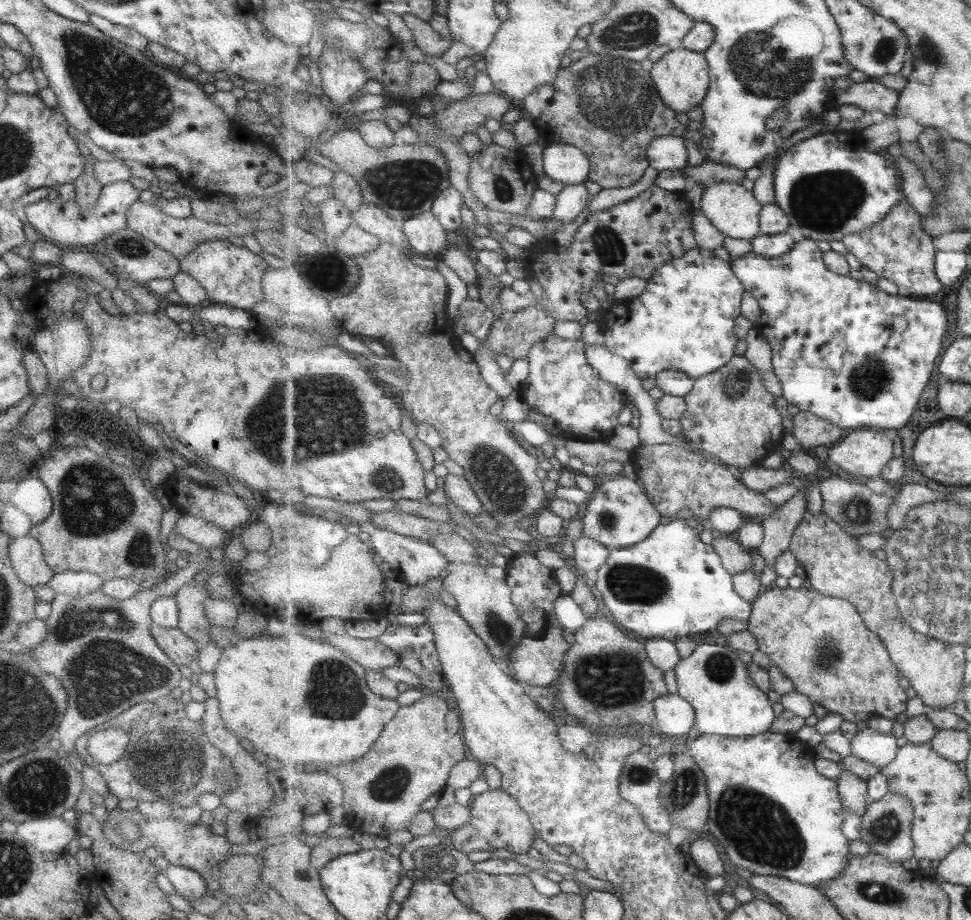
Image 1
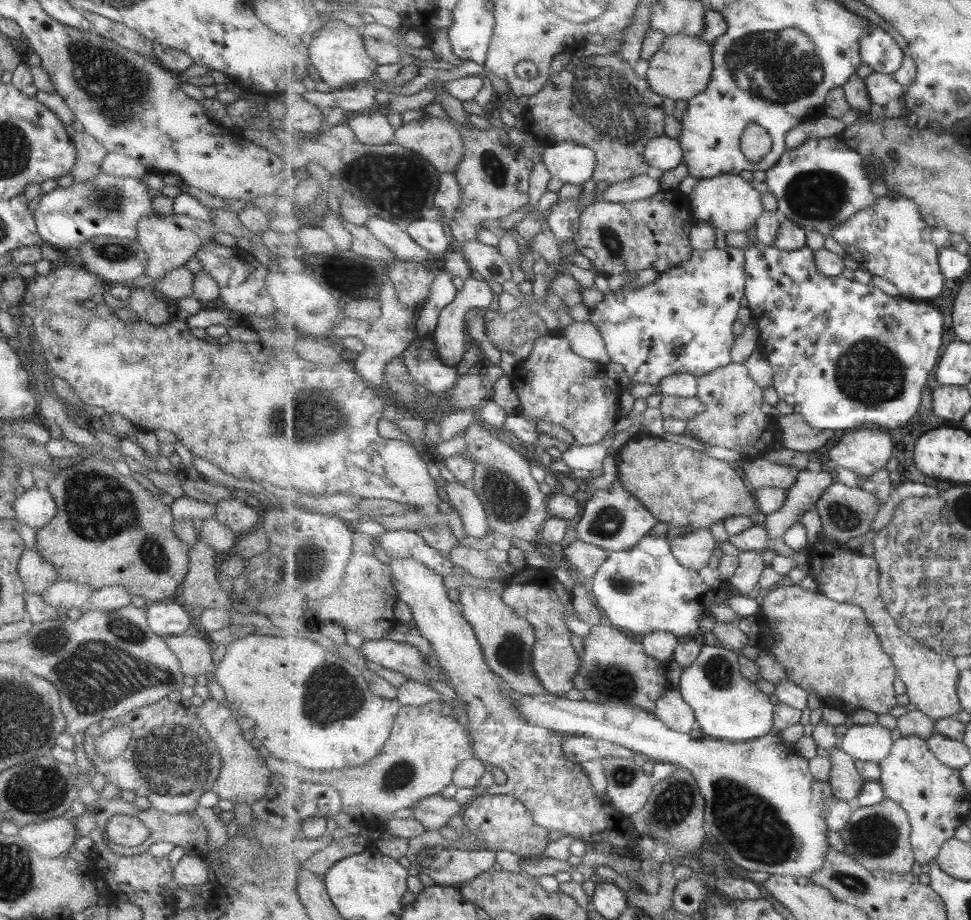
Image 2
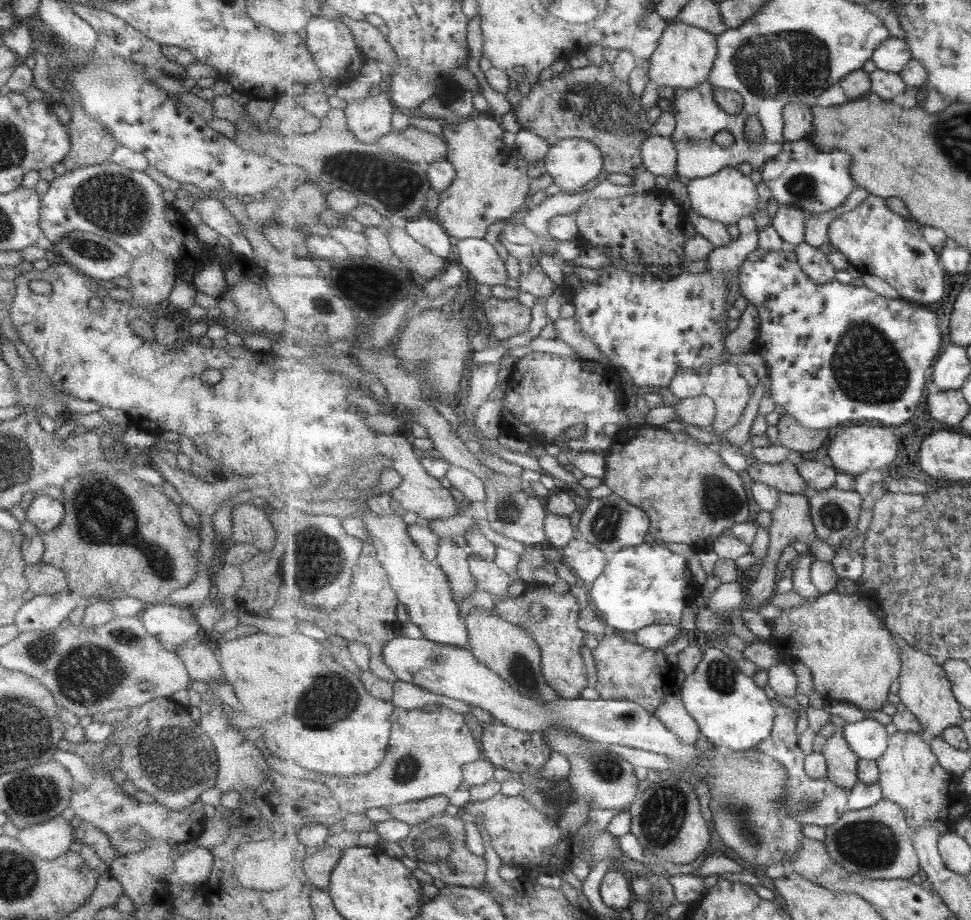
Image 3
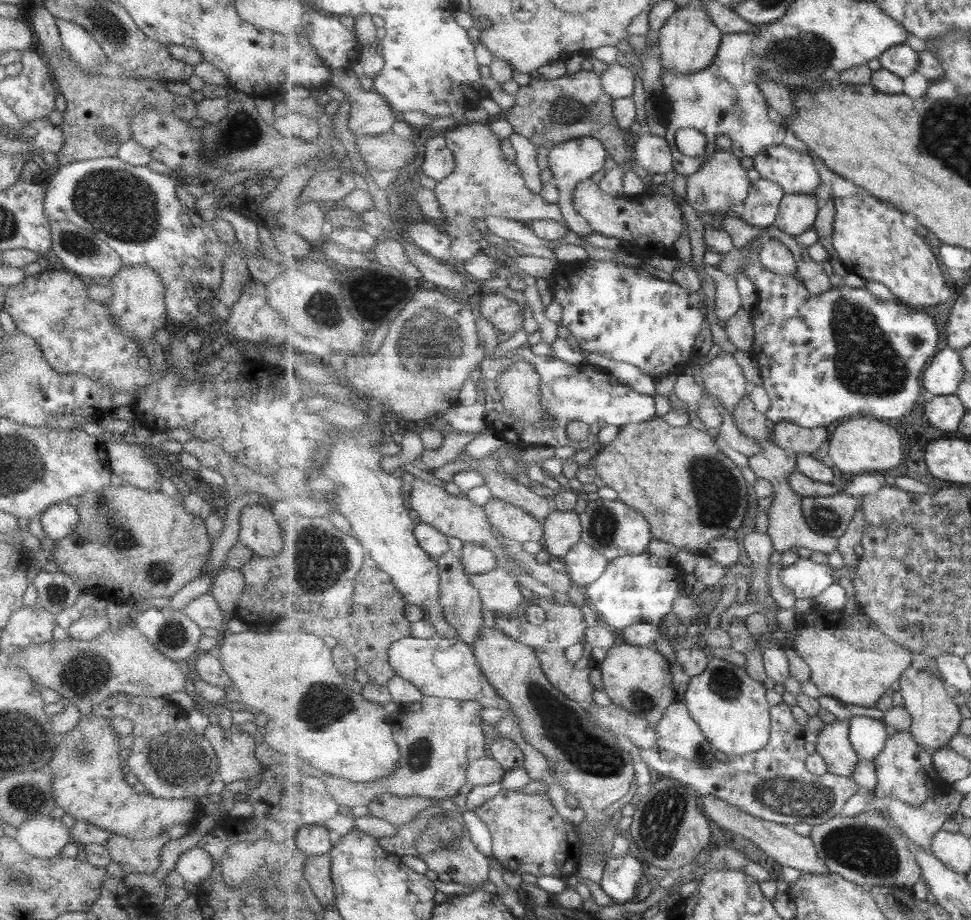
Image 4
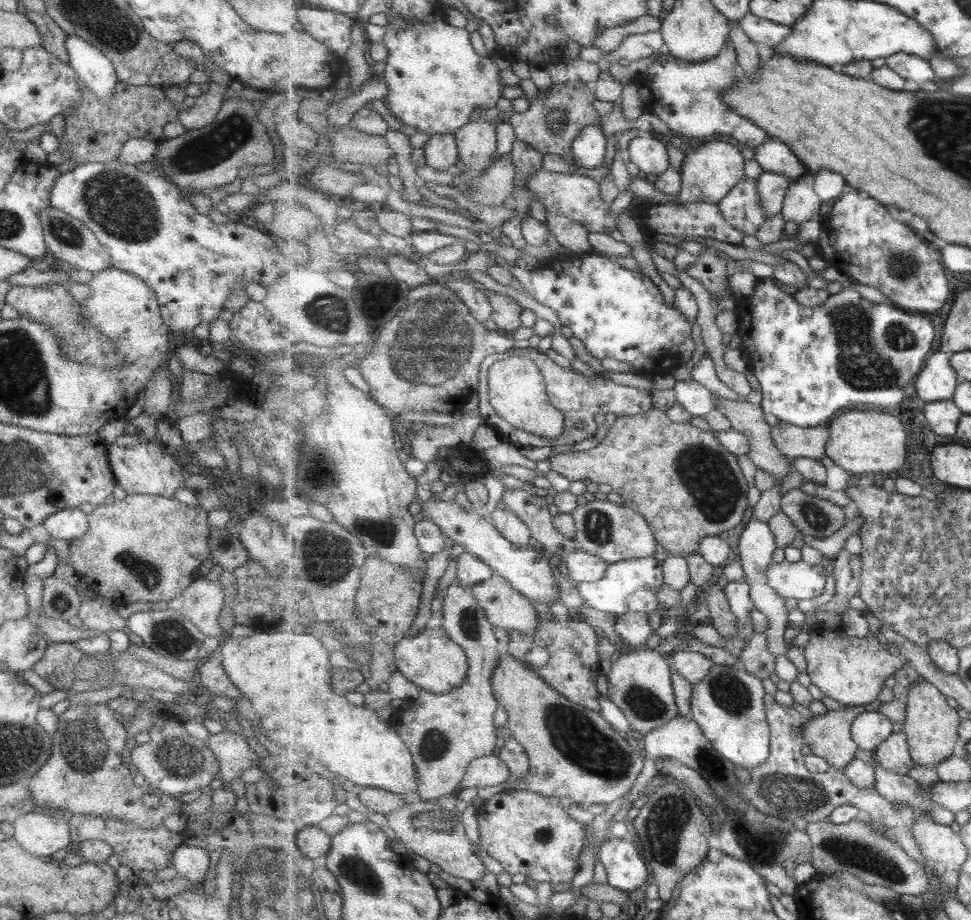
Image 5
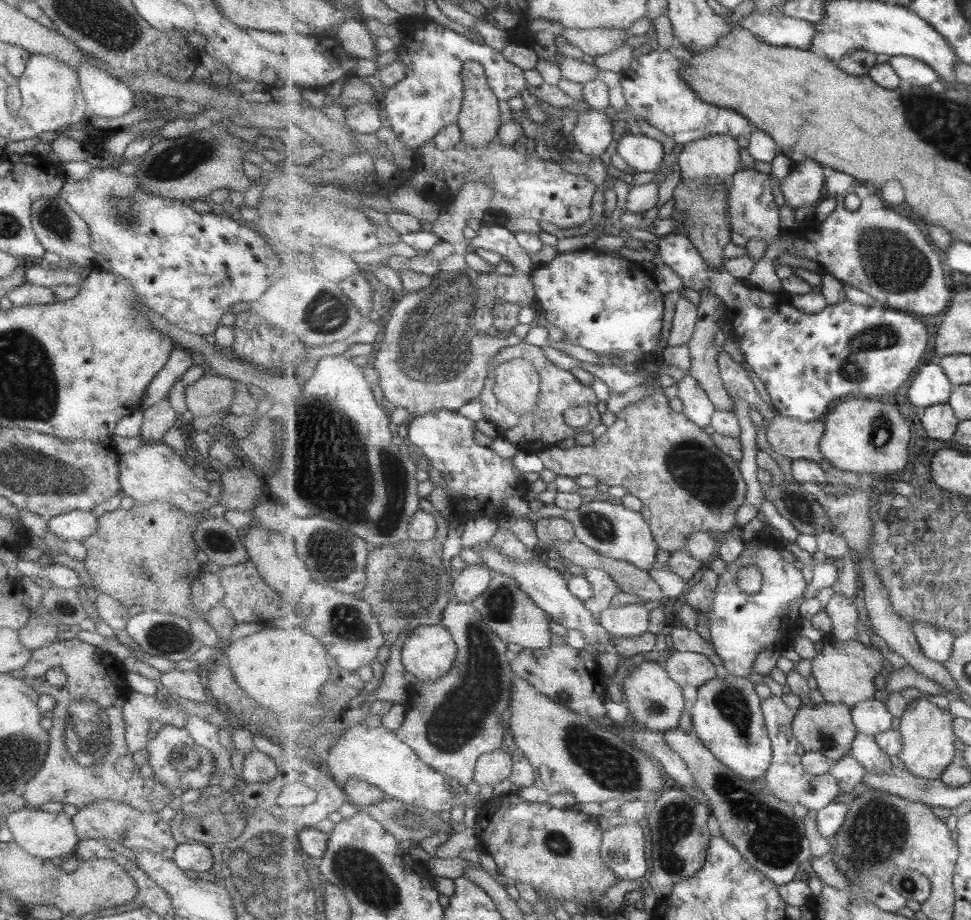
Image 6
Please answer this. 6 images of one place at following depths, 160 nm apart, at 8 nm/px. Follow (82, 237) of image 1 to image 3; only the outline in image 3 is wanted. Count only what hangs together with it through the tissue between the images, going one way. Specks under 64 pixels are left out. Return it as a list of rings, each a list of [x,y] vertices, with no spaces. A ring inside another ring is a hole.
[[[105,162],[99,165],[87,165],[71,168],[62,176],[55,177],[49,183],[49,188],[41,196],[39,202],[39,227],[45,235],[45,239],[52,244],[74,231],[92,233],[111,240],[119,248],[133,258],[147,254],[149,250],[157,250],[159,254],[165,254],[174,262],[175,270],[191,271],[196,273],[203,264],[214,258],[213,248],[200,242],[195,234],[195,227],[189,224],[184,216],[179,214],[171,204],[162,199],[163,189],[159,187],[143,171],[126,170],[121,166]]]

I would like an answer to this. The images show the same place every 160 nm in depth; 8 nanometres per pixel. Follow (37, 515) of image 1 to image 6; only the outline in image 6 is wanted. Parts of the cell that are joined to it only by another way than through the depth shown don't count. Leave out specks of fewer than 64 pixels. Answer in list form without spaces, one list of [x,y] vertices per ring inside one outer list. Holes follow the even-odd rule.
[[[70,510],[68,513],[52,516],[46,521],[46,527],[61,540],[81,542],[95,532],[96,518],[91,511]]]

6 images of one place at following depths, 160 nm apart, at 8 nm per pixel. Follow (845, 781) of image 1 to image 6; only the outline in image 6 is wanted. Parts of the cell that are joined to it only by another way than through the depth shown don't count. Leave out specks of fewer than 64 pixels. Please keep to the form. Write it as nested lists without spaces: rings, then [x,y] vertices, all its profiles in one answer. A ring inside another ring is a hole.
[[[826,701],[801,705],[792,729],[805,751],[820,752],[834,761],[841,760],[852,752],[853,743],[859,733],[852,718],[852,707]]]

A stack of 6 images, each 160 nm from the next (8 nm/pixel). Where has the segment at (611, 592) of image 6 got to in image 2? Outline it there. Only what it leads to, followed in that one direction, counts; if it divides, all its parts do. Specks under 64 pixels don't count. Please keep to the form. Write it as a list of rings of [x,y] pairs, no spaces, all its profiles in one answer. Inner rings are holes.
[[[573,541],[563,551],[565,562],[571,564],[583,577],[594,577],[610,552],[596,544]]]

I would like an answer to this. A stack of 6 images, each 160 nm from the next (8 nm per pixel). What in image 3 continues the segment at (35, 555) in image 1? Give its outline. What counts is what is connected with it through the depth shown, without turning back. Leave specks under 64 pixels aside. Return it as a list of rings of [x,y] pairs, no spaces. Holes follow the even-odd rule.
[[[42,561],[26,564],[22,570],[28,584],[29,592],[34,595],[65,594],[69,591],[68,584],[62,570]]]

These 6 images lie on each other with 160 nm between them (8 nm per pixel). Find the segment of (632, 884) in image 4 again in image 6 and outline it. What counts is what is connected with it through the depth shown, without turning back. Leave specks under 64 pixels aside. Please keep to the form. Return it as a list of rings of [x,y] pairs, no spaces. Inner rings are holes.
[[[623,822],[604,832],[601,856],[621,880],[641,880],[649,870],[645,832],[636,822]]]

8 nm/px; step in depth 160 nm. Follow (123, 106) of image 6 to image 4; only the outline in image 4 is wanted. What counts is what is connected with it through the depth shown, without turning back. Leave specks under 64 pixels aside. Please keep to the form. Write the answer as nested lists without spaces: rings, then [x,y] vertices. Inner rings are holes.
[[[55,18],[55,24],[63,48],[68,50],[80,65],[90,69],[107,60],[103,49],[81,25],[60,18]]]

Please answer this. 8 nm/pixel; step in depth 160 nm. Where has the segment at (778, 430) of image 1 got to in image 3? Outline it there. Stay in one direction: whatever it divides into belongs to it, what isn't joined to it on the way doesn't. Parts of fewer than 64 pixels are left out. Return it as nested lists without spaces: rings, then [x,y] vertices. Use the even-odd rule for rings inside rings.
[[[733,361],[711,366],[704,383],[704,394],[712,398],[717,407],[710,430],[725,435],[735,428],[751,400],[751,389]]]

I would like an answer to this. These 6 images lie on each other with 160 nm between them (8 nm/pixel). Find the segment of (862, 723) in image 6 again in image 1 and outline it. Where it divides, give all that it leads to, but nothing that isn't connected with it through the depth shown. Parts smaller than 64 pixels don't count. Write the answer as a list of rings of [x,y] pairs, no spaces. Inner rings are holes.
[[[867,728],[857,731],[855,737],[852,739],[853,755],[878,766],[881,770],[885,766],[889,766],[889,763],[893,762],[898,757],[899,744],[897,744],[897,738],[891,733],[883,734],[878,730]]]

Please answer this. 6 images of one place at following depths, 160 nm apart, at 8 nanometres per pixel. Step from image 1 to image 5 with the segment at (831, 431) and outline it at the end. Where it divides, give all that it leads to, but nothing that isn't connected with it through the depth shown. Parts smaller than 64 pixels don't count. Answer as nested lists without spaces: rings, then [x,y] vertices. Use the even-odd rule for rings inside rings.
[[[779,422],[772,427],[772,435],[777,448],[790,459],[812,458],[821,461],[826,456],[830,429],[826,427],[800,427]]]

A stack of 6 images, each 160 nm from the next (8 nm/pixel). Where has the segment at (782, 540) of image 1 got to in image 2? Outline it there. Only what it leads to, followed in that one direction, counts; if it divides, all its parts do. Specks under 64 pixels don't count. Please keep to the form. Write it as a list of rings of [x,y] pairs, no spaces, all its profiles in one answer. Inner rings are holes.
[[[797,471],[797,482],[787,489],[787,500],[781,510],[766,515],[765,527],[772,539],[783,539],[788,530],[799,523],[802,516],[817,505],[833,478],[827,472]]]

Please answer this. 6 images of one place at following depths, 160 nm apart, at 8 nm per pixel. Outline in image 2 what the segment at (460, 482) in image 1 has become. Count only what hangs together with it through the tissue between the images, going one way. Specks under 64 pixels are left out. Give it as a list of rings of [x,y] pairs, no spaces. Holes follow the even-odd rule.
[[[446,483],[442,492],[448,498],[449,504],[458,511],[467,536],[474,538],[490,536],[487,510],[473,487],[464,483]]]

